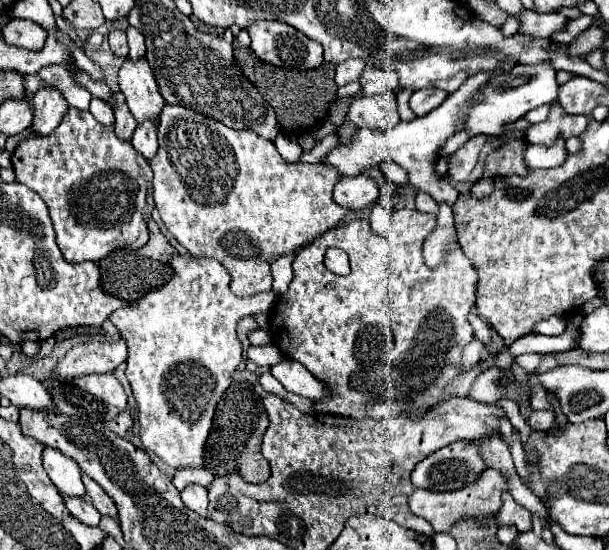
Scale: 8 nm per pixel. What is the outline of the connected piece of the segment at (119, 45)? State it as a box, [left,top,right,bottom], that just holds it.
[108,30,128,58]

